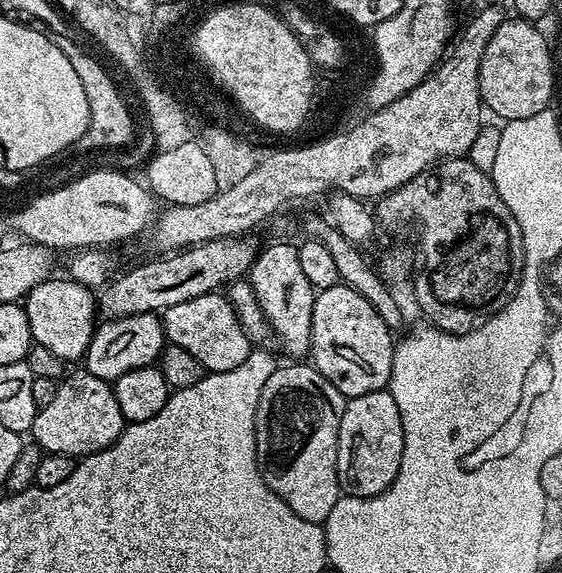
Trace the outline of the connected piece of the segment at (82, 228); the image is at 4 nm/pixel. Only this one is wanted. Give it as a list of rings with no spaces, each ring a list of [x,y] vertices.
[[[95,167],[67,184],[49,188],[48,193],[33,198],[24,209],[16,211],[16,231],[23,236],[20,238],[26,239],[32,245],[44,245],[56,251],[111,247],[114,241],[127,241],[130,237],[137,236],[147,224],[148,228],[156,220],[157,201],[150,188],[142,180],[134,181],[129,173],[118,168]]]

